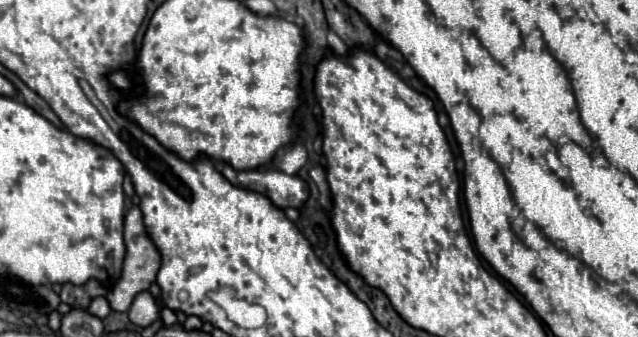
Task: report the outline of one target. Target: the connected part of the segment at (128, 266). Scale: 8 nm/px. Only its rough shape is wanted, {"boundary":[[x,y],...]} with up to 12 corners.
{"boundary":[[142,212],[124,218],[126,256],[108,292],[110,308],[126,312],[150,288],[160,254],[148,238]]}

